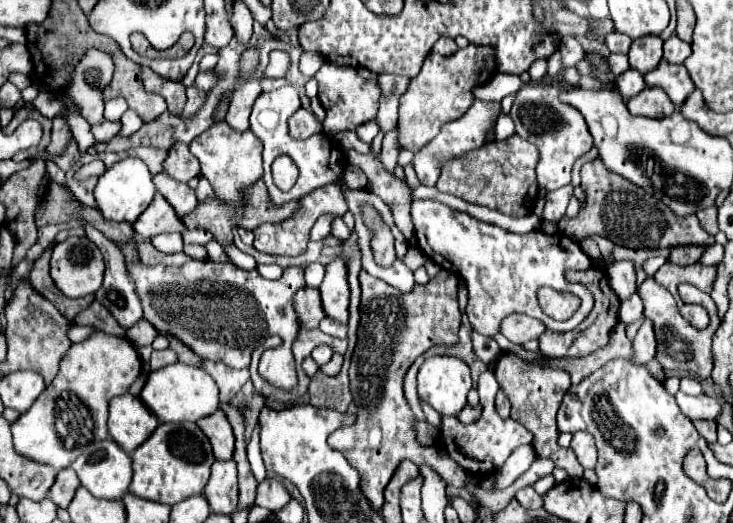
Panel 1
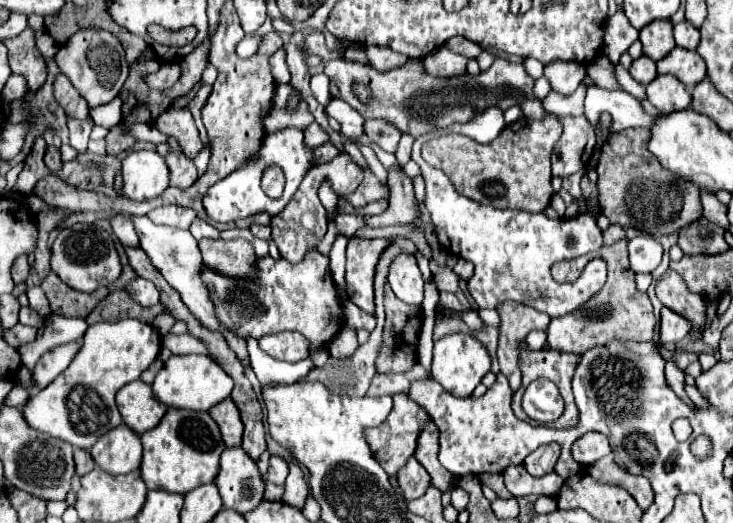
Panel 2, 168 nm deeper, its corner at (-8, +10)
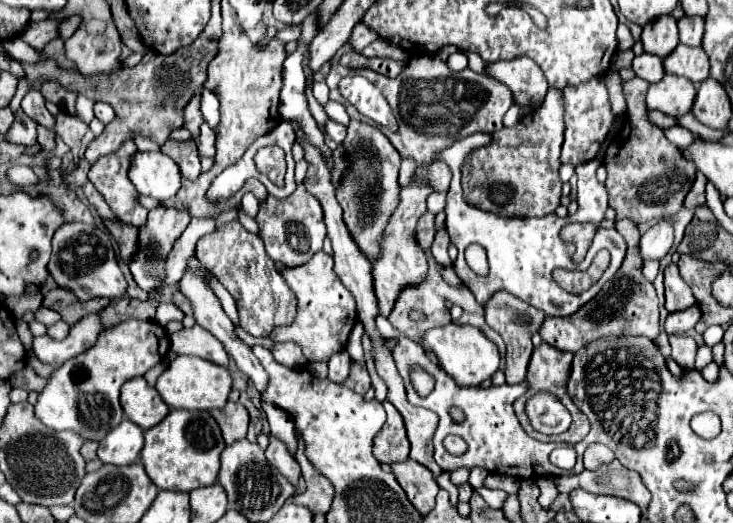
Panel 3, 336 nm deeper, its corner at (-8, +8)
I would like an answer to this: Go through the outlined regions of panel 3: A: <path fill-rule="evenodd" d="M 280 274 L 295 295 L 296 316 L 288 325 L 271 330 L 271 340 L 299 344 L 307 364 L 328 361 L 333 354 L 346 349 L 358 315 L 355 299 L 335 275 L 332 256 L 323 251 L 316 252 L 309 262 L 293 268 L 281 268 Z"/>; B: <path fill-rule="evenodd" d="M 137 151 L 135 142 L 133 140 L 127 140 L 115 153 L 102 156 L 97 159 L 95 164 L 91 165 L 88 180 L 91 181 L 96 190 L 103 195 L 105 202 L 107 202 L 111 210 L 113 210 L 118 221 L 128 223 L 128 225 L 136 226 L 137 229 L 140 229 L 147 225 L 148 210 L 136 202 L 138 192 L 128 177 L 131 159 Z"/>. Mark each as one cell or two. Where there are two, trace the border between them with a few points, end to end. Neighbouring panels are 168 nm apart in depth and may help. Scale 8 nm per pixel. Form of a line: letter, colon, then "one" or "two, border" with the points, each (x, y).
A: one
B: one

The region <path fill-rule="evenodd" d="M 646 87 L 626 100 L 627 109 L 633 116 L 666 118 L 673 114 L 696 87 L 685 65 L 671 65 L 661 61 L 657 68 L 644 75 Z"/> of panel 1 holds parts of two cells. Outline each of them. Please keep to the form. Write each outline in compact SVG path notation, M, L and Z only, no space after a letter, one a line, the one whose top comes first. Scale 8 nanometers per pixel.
M664 60L657 68L644 75L644 79L646 86L664 90L664 94L667 94L676 109L680 109L685 99L696 89L685 65L671 65Z
M646 86L630 100L626 100L627 109L633 116L646 118L666 118L673 114L676 106L671 102L664 90Z

